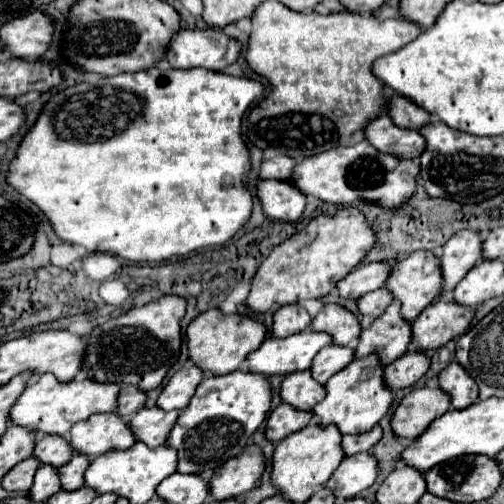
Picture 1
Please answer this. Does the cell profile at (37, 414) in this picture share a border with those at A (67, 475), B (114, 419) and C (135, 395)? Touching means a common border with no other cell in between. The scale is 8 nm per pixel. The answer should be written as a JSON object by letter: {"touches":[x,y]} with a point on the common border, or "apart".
{"A":"apart","B":{"touches":[89,416]},"C":{"touches":[118,398]}}

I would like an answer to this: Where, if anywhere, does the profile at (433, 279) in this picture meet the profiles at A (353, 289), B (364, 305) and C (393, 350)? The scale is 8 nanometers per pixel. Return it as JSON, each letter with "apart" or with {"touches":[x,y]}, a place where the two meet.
{"A":{"touches":[389,273]},"B":{"touches":[390,291]},"C":{"touches":[400,311]}}

